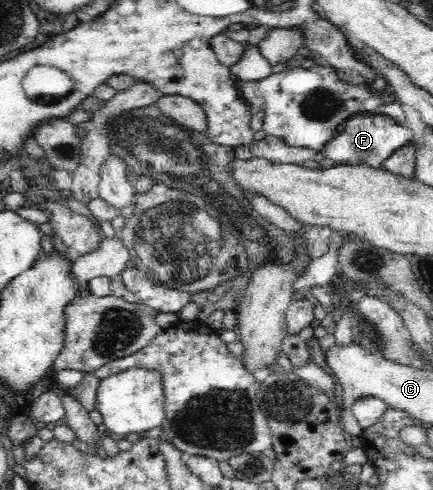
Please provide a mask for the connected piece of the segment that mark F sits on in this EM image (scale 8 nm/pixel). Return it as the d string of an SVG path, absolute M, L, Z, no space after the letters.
M353 115L337 127L335 137L325 145L324 157L333 159L337 164L349 165L353 161L362 161L371 168L379 169L383 161L395 153L401 145L413 142L413 132L403 124L395 123L386 115Z

